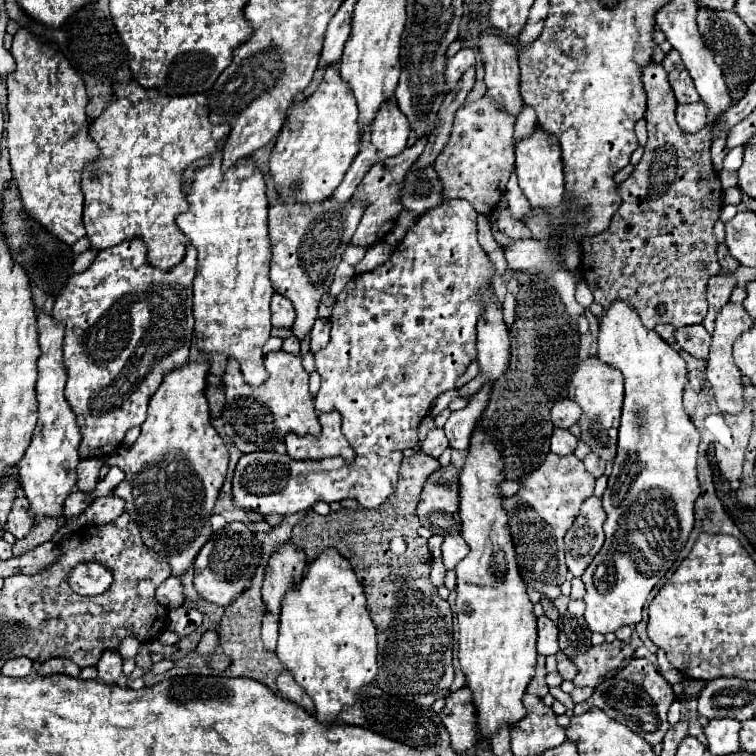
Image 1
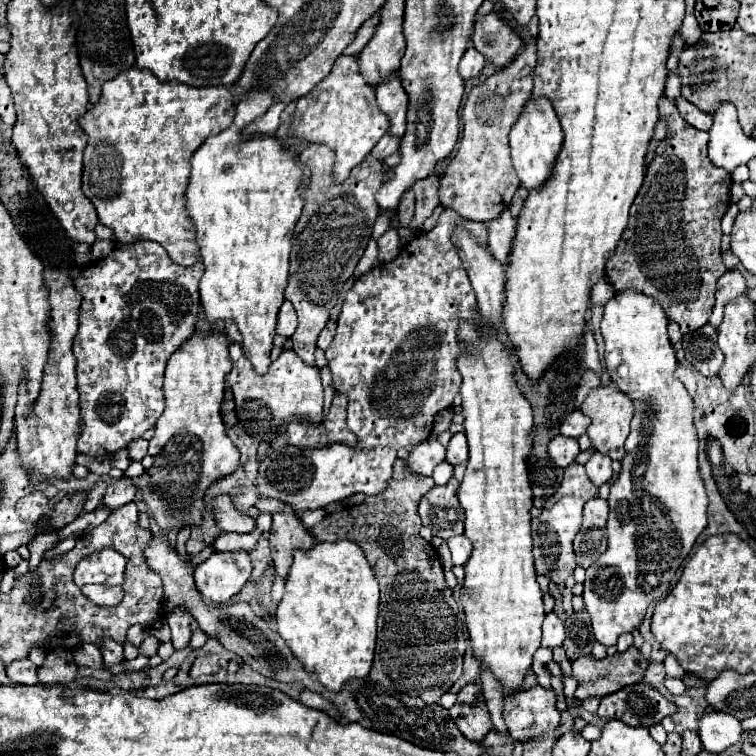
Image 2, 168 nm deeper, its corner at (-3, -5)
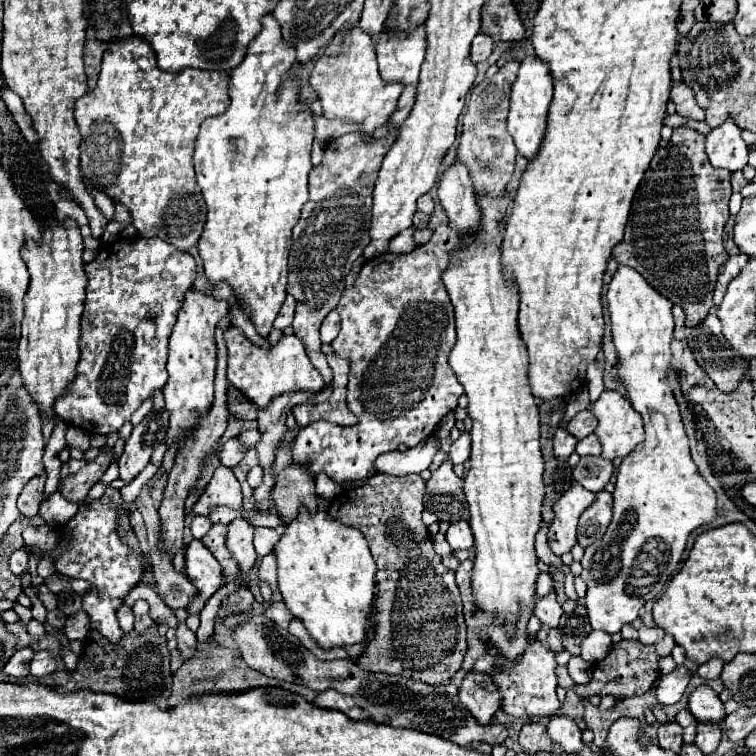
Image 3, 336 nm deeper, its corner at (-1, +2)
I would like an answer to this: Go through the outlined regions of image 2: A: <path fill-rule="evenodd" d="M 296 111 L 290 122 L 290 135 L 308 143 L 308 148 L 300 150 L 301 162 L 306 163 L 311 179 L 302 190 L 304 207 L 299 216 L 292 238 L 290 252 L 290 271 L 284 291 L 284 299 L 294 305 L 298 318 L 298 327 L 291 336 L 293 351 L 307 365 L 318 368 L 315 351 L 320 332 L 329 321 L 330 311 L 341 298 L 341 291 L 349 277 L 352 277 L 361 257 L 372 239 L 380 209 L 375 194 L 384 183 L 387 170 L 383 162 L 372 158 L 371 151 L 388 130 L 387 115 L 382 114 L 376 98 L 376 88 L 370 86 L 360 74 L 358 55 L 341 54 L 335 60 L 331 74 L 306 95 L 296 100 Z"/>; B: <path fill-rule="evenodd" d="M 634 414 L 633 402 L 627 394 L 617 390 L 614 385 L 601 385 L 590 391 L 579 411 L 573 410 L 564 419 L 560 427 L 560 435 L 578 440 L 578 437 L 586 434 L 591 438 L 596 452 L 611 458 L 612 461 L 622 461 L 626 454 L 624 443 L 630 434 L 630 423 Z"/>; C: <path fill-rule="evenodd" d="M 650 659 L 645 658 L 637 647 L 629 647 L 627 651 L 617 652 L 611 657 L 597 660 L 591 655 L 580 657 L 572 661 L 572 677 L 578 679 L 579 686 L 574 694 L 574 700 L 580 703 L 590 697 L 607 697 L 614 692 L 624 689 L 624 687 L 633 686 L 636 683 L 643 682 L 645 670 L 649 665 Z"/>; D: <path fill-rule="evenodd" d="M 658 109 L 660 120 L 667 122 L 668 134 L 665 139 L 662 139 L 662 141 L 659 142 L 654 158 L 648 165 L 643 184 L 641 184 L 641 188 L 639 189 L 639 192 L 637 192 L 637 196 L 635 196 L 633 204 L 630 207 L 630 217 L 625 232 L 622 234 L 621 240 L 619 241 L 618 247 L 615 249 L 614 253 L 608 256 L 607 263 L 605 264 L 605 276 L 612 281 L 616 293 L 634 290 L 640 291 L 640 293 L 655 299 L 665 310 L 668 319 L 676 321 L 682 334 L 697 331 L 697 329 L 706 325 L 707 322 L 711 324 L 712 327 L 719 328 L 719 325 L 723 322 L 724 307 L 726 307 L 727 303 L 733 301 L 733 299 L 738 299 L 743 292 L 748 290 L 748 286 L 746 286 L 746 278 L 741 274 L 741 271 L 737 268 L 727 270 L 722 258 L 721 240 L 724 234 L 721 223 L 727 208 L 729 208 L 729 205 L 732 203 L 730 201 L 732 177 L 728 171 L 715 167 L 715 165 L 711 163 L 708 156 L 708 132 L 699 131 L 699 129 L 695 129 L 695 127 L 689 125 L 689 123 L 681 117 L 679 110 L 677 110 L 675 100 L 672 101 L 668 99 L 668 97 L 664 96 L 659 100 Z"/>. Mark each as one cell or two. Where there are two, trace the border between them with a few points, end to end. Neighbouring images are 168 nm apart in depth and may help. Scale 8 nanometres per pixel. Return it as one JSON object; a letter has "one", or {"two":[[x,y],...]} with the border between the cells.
{"A":{"two":[[309,144],[322,143],[335,153],[333,177],[338,182],[344,179],[370,154]]},"B":{"two":[[580,409],[590,418],[586,433]]},"C":"one","D":{"two":[[727,270],[716,281],[715,299],[708,322]]}}

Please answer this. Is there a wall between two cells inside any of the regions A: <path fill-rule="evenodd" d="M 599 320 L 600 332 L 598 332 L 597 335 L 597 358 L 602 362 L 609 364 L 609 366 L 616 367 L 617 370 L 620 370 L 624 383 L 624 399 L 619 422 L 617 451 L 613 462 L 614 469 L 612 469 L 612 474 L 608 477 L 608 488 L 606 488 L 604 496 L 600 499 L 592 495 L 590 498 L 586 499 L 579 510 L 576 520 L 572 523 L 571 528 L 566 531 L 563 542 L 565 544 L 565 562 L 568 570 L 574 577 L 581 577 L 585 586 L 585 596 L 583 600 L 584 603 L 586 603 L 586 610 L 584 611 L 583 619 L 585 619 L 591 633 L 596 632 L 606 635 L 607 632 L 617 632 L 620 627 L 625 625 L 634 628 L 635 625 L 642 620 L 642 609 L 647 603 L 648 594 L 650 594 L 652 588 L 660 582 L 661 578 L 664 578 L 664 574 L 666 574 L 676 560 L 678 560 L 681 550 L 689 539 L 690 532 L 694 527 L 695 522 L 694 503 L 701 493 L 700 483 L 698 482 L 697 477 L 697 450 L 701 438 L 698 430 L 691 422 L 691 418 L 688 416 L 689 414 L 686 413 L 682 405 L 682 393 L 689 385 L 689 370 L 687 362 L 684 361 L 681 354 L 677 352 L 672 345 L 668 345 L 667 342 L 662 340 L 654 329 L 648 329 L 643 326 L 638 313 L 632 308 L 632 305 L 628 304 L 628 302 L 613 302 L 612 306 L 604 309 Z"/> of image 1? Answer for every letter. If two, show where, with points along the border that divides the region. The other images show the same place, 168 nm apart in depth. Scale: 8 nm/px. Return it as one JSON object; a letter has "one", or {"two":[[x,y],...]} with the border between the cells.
{"A":{"two":[[601,499],[600,501],[606,516],[602,524],[604,540],[581,576]]}}

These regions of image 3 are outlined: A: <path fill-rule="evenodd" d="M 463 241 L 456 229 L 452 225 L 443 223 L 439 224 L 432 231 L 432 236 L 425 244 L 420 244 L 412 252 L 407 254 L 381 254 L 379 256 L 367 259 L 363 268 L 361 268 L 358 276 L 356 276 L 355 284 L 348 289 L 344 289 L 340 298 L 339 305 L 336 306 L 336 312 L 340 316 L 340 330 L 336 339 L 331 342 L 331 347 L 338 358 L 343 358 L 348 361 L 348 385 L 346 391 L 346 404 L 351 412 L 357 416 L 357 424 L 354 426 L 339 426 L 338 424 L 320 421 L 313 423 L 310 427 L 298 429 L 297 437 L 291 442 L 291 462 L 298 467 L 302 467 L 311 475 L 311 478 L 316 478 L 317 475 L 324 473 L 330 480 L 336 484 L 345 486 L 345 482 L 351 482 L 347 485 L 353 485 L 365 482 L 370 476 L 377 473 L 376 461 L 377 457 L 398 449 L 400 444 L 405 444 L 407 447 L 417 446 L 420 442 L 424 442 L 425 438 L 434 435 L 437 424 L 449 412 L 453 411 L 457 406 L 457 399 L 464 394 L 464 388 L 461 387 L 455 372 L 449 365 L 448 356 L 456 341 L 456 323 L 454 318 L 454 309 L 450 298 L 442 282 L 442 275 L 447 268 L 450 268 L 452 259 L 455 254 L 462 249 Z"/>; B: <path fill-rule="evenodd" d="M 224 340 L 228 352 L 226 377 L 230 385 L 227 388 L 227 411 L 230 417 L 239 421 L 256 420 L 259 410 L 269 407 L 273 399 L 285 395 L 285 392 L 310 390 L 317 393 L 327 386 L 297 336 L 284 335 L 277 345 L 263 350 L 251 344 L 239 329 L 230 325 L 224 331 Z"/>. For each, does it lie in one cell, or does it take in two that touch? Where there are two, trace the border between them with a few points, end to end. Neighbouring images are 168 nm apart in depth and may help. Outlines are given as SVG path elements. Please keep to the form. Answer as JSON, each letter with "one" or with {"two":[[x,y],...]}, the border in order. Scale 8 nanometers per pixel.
{"A":"one","B":{"two":[[230,385],[239,390],[258,410]]}}

